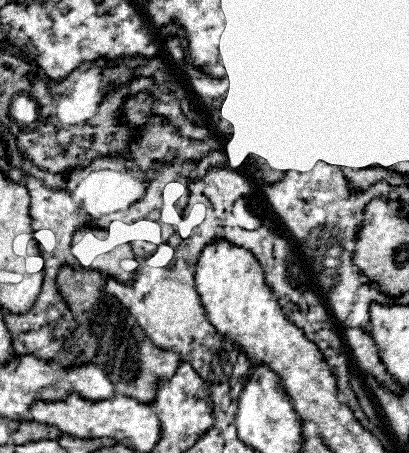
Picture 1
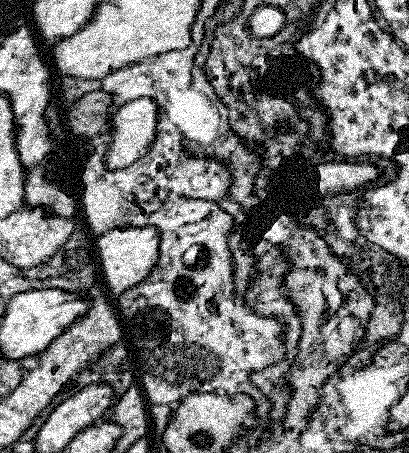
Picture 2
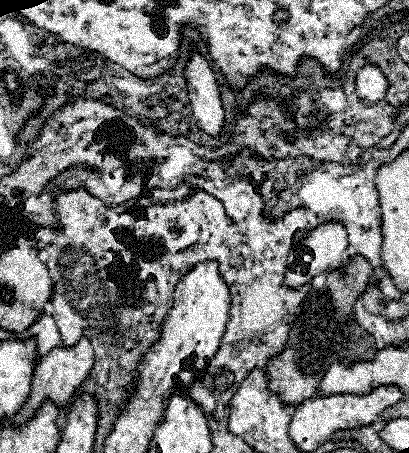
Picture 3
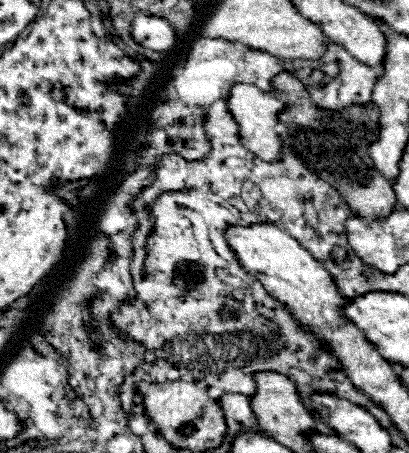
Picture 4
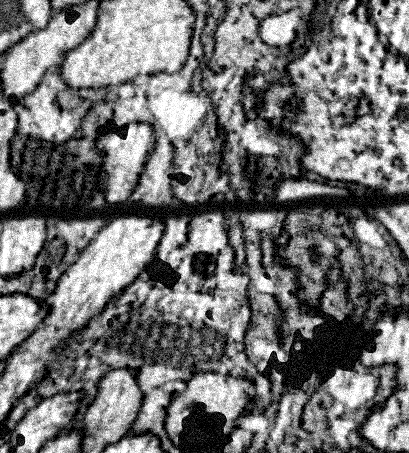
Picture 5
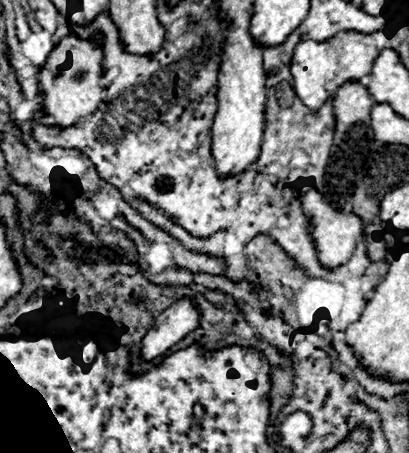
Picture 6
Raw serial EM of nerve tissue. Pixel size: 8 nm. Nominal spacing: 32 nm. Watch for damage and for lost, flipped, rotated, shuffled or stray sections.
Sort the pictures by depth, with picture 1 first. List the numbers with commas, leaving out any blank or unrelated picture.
1, 2, 3, 4, 5, 6

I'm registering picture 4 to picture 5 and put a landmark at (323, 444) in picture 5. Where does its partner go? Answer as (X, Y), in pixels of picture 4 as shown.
(71, 443)

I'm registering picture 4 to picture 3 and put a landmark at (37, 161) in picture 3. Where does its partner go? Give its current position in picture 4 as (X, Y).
(58, 341)

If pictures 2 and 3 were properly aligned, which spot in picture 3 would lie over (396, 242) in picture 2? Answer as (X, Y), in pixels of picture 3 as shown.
(118, 47)

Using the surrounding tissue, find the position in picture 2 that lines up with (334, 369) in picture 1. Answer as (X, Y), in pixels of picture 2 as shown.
(98, 366)

